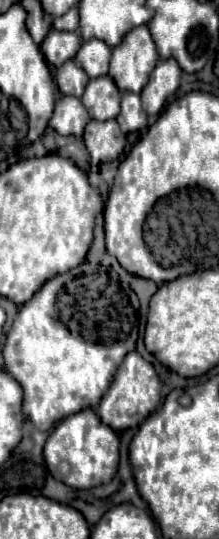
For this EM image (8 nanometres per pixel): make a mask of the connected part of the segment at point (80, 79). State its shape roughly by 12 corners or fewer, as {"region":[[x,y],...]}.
{"region":[[73,60],[57,68],[61,94],[81,98],[89,82]]}

